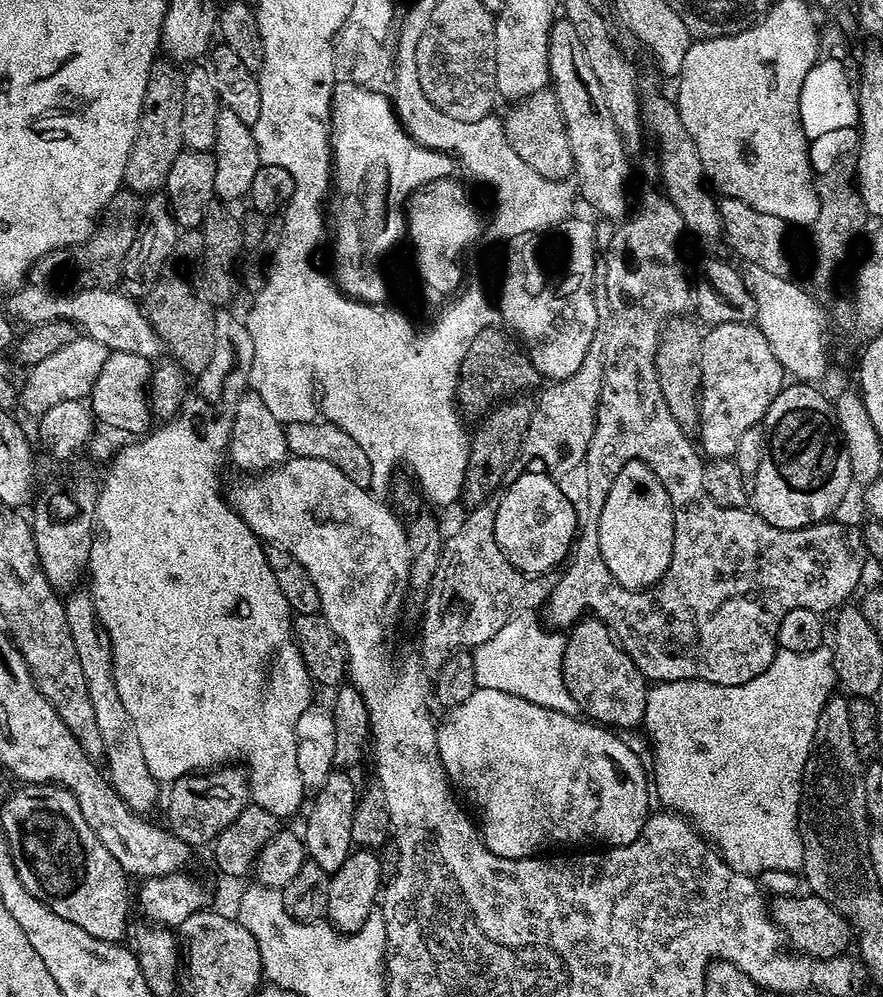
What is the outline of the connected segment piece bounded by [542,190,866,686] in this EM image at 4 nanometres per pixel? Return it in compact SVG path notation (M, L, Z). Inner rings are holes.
M660 190L646 193L640 200L640 209L635 212L636 209L617 227L621 228L612 236L612 244L616 247L616 252L609 254L608 265L605 268L603 265L602 268L602 281L605 284L605 294L609 296L610 319L612 318L612 321L608 324L608 333L605 336L603 333L602 336L605 378L602 382L600 404L596 410L596 425L594 426L593 437L590 438L585 454L586 482L589 483L589 512L587 516L583 517L582 523L579 525L578 535L575 537L574 547L571 549L570 559L566 564L568 572L562 573L560 581L556 580L553 583L553 592L548 596L548 601L542 608L542 613L545 616L543 616L543 619L553 629L568 630L581 618L591 614L611 630L612 635L616 637L617 644L623 648L624 653L634 662L634 666L638 666L638 670L649 682L705 680L711 684L738 686L750 682L750 678L758 678L758 674L762 674L762 670L766 670L766 666L770 666L770 662L775 658L778 651L778 630L782 626L782 618L786 618L786 614L790 610L805 608L806 610L827 614L828 611L831 613L851 601L848 599L851 598L852 591L859 586L860 579L864 576L864 560L866 561L864 538L859 531L851 532L846 525L832 524L833 522L808 524L805 528L779 528L763 520L756 515L755 511L748 508L723 508L718 506L718 502L714 502L714 498L710 498L704 481L705 457L702 455L701 449L694 443L693 437L687 436L678 426L678 422L674 422L674 414L670 414L670 406L666 406L666 398L662 398L662 386L658 386L658 370L656 369L656 347L666 321L673 314L683 313L680 311L687 304L689 307L694 296L690 276L688 280L688 272L684 269L684 256L680 253L680 239L686 236L684 216L676 209L674 202L670 200L668 195ZM631 460L642 460L645 464L649 464L651 468L655 468L662 473L664 489L668 492L676 521L676 538L672 546L672 557L668 563L668 568L664 571L664 577L656 584L651 584L649 588L627 588L622 586L618 582L618 578L614 578L614 574L610 574L610 570L602 558L602 550L598 542L598 522L600 521L600 511L606 502L606 494L610 494L610 486L614 482L614 478L622 470L622 466L626 466Z

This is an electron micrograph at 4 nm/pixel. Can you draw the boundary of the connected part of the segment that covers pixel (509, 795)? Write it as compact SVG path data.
M477 687L476 692L470 694L470 698L451 709L447 715L444 724L442 720L436 729L436 741L442 764L448 771L449 781L461 793L464 791L468 795L469 802L480 811L480 835L484 837L484 845L494 854L511 860L527 860L535 857L539 853L536 852L539 848L552 848L555 844L576 844L579 840L593 840L596 843L593 845L617 848L634 842L634 838L638 838L638 834L642 834L642 826L648 821L650 815L650 807L648 808L650 776L649 773L642 770L642 762L638 762L634 750L630 750L630 746L626 746L626 742L615 731L595 722L589 722L576 714L550 710L546 706L540 706L526 698L518 698L514 694L506 694L502 690L482 687Z

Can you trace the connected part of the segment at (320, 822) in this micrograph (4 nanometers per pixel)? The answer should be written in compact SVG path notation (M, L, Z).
M334 770L326 778L321 788L315 789L312 809L308 812L308 825L302 829L302 839L309 861L328 873L334 873L346 862L353 852L352 827L354 826L354 810L358 799L358 787L344 770Z

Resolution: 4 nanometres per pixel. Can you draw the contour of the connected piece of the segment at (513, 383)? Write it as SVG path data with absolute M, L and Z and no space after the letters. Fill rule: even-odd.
M503 327L484 328L478 338L470 342L470 350L466 350L466 358L460 367L460 381L456 383L456 403L465 417L483 418L501 402L528 394L531 388L539 389L541 384L540 371L527 351Z

